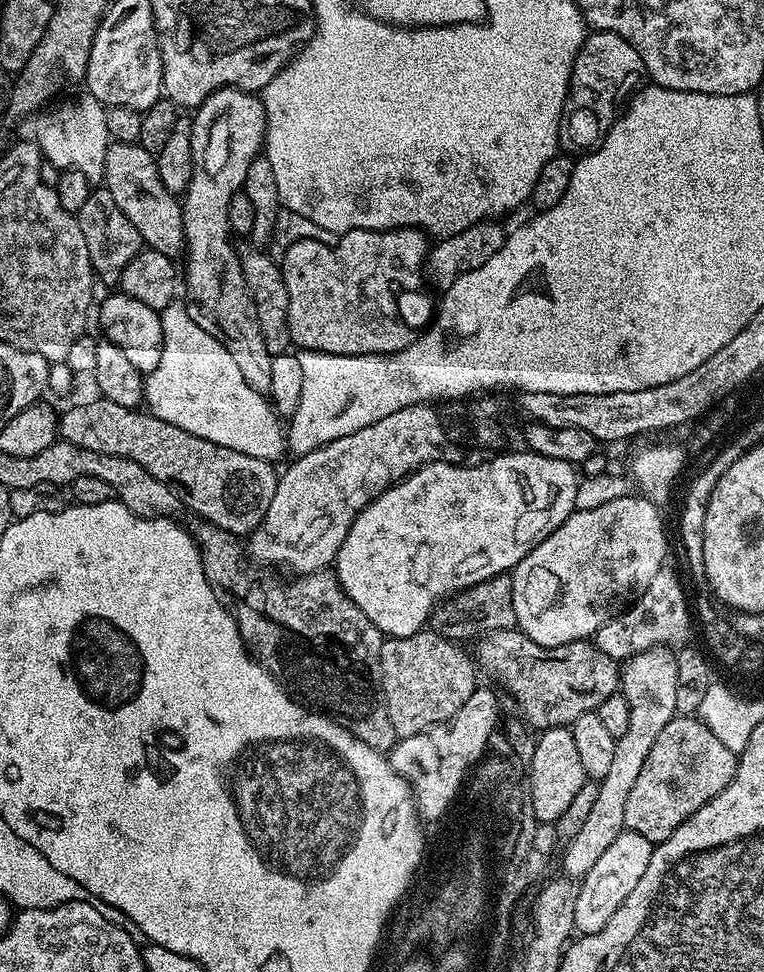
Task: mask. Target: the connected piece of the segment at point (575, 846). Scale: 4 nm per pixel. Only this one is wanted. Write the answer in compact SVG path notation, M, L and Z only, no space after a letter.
M651 648L637 656L623 661L620 668L619 691L630 706L630 726L626 726L626 734L616 740L614 759L604 780L599 781L598 798L583 823L582 830L574 838L563 845L563 875L569 878L582 878L602 858L602 853L614 843L620 832L625 831L626 798L630 798L630 789L638 779L642 770L642 762L646 762L646 754L650 754L650 746L662 734L662 730L677 715L676 699L678 698L678 666L675 655L666 648Z

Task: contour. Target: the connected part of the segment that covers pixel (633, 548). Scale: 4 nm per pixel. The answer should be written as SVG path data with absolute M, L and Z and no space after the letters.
M627 494L594 509L576 510L558 530L515 565L510 578L519 631L547 648L588 640L644 592L655 574L663 569L668 544L656 502L636 496Z

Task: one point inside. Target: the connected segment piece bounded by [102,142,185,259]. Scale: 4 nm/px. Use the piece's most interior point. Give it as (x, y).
(131, 175)

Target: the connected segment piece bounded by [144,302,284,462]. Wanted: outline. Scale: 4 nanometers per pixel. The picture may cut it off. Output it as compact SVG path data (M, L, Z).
M174 302L160 312L162 334L164 335L164 349L162 362L153 372L147 373L144 382L144 398L147 407L158 417L182 430L186 434L194 434L198 438L206 438L206 442L214 442L218 446L226 446L230 450L238 450L242 454L250 454L254 458L262 458L269 462L284 452L284 432L280 429L273 405L266 399L265 393L255 392L242 378L242 370L230 358L230 350L222 346L194 318L190 318L187 307L183 303Z

